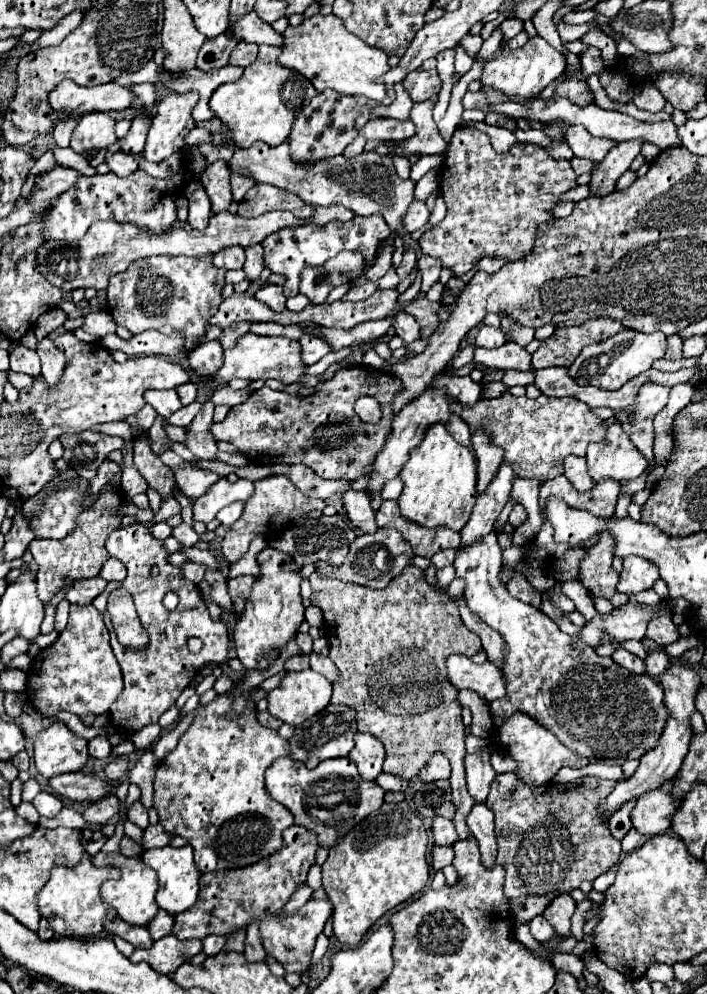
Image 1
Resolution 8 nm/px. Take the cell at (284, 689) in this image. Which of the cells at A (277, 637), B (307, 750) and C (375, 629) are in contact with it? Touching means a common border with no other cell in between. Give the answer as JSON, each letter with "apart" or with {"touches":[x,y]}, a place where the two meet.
{"A":"apart","B":{"touches":[312,716]},"C":{"touches":[331,692]}}

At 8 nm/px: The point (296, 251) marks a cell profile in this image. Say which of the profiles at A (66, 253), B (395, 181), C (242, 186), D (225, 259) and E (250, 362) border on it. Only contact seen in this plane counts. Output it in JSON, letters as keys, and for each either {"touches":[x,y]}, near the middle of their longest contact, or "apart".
{"A":{"touches":[307,224]},"B":{"touches":[381,217]},"C":"apart","D":"apart","E":"apart"}

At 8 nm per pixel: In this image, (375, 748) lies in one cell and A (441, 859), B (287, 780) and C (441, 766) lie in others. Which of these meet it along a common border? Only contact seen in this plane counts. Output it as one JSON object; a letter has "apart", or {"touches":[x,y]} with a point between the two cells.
{"A":"apart","B":{"touches":[358,770]},"C":"apart"}

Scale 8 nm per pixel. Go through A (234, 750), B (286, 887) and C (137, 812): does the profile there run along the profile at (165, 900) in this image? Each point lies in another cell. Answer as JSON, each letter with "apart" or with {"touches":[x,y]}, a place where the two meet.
{"A":{"touches":[194,859]},"B":{"touches":[196,897]},"C":"apart"}

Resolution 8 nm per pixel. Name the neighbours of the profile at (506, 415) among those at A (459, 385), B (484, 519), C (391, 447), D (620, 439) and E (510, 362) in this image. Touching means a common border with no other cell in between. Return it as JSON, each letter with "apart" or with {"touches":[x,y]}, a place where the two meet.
{"A":{"touches":[466,405]},"B":{"touches":[512,467]},"C":{"touches":[459,416]},"D":{"touches":[595,442]},"E":"apart"}

